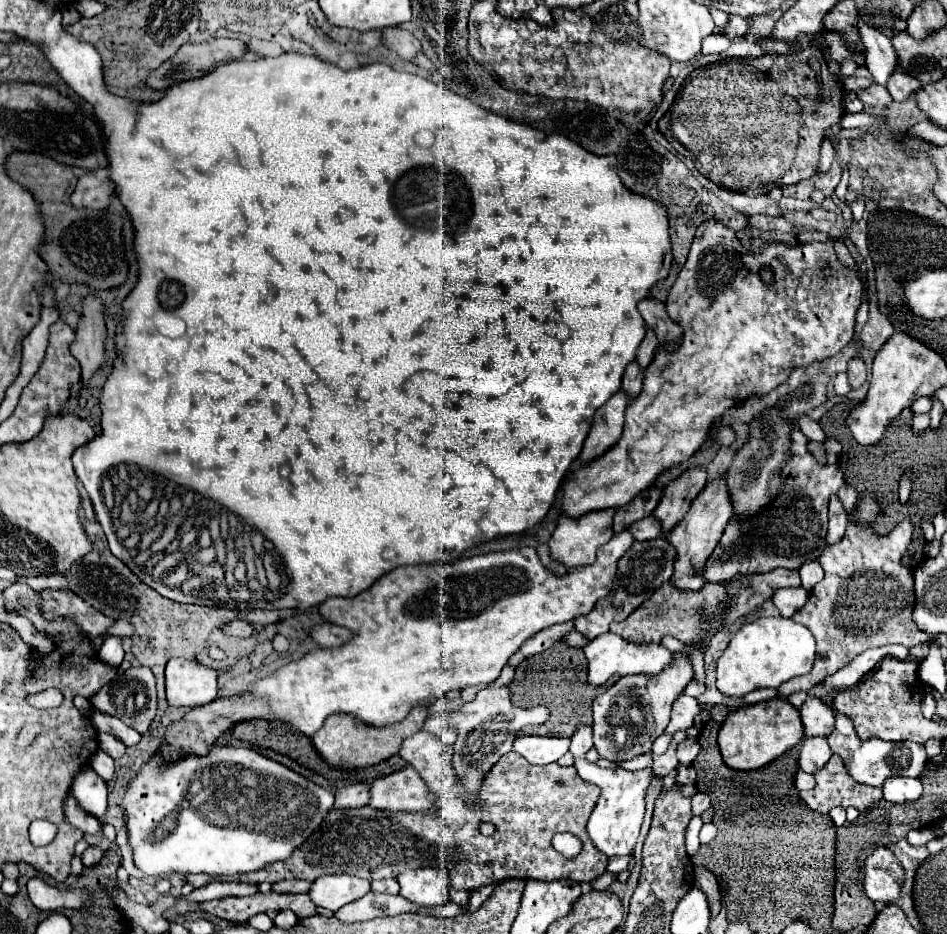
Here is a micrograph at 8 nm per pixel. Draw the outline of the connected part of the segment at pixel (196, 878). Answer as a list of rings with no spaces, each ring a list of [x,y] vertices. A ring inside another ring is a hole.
[[[187,874],[187,882],[193,884],[195,888],[201,888],[205,884],[209,884],[211,880],[219,880],[221,876],[209,876],[209,874]]]

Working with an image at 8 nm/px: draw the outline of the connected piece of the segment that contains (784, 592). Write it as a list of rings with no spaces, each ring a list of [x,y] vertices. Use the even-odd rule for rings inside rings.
[[[781,588],[773,594],[773,602],[779,608],[781,616],[791,618],[799,608],[805,606],[809,592],[805,588]]]

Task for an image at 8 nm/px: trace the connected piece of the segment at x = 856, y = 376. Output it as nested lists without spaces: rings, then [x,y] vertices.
[[[859,356],[849,362],[847,376],[849,376],[849,386],[851,386],[853,390],[857,390],[857,388],[861,388],[861,386],[865,384],[865,380],[867,380],[867,370],[865,370],[865,364],[863,364],[863,360],[861,360]]]

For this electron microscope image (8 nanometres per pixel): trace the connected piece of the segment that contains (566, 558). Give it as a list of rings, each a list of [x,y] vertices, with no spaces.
[[[605,508],[605,510],[595,510],[583,514],[579,520],[569,518],[567,514],[559,516],[557,528],[549,540],[551,556],[559,562],[565,564],[565,568],[575,568],[575,566],[585,566],[595,562],[595,552],[599,546],[603,546],[611,536],[613,536],[613,514],[615,508]]]

